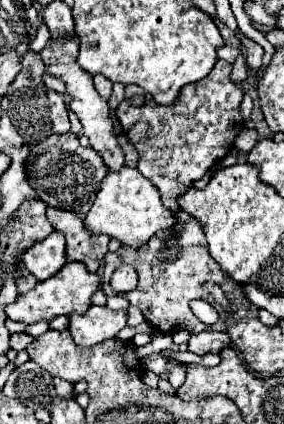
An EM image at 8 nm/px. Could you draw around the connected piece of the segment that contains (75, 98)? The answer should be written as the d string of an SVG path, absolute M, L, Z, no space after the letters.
M50 39L40 55L44 59L46 71L66 83L66 89L72 95L72 105L70 107L78 115L78 119L80 119L80 123L84 127L84 135L90 139L90 145L100 153L100 157L104 159L108 171L120 171L124 167L124 151L122 151L122 147L116 141L114 125L112 125L110 113L108 113L108 103L96 93L96 89L92 85L92 75L86 73L76 63L78 39Z

